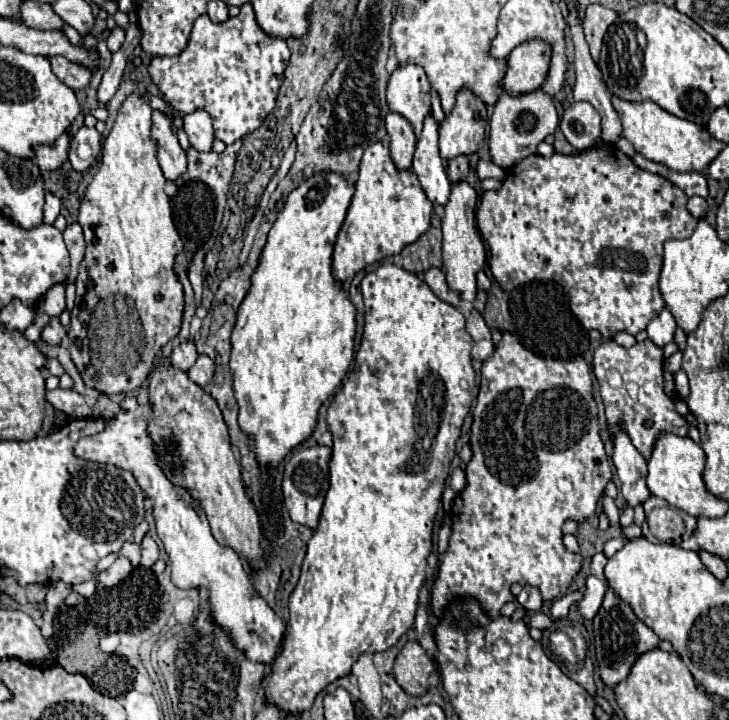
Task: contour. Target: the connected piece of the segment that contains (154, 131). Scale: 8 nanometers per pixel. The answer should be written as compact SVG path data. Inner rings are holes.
M153 110L153 126L151 126L151 140L157 148L157 160L167 180L179 178L187 170L187 156L185 150L179 146L177 128L171 122L171 116Z

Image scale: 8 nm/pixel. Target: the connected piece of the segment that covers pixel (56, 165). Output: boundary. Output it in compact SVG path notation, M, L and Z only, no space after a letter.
M65 132L65 134L59 136L59 140L55 144L35 148L33 162L39 164L41 170L59 170L61 164L67 160L69 142L71 142L71 136Z

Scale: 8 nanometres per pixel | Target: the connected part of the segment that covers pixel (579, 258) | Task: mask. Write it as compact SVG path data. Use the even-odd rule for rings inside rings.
M605 144L605 146L593 148L589 152L579 152L579 154L571 154L571 156L553 154L549 158L545 158L539 154L531 154L527 158L523 158L515 168L507 170L503 188L499 192L483 194L481 204L477 208L477 230L483 236L483 240L489 244L489 250L491 250L491 258L489 258L491 274L495 276L495 280L499 282L499 286L505 292L511 292L533 280L557 282L567 292L571 312L577 316L577 320L587 330L599 330L603 340L609 340L617 332L629 332L635 336L637 332L645 330L647 324L663 310L663 300L659 296L659 272L661 272L661 264L663 264L663 244L665 244L665 240L671 240L671 238L691 236L691 232L695 230L695 224L697 224L697 220L689 214L689 210L685 206L687 206L687 196L681 188L677 188L675 184L671 184L667 178L663 178L659 174L651 174L651 172L637 168L633 164L633 160L629 156L625 156L615 144Z

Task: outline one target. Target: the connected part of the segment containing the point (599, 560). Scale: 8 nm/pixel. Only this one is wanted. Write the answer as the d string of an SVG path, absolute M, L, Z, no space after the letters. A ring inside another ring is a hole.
M597 552L597 554L591 558L591 574L597 576L599 580L603 580L603 582L607 582L605 576L603 576L603 568L605 568L607 560L609 560L609 558L607 558L603 552Z

